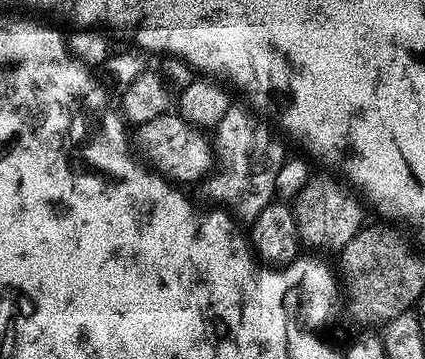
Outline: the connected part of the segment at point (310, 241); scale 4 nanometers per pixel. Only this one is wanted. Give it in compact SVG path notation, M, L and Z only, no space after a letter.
M312 176L307 181L307 186L301 188L301 192L294 200L293 209L299 229L299 241L306 249L308 246L311 249L308 251L311 252L319 252L315 250L338 252L345 248L345 244L349 244L349 240L353 240L353 236L364 225L364 207L354 193L348 192L342 185L335 186L336 179L334 177L323 177L327 178Z

